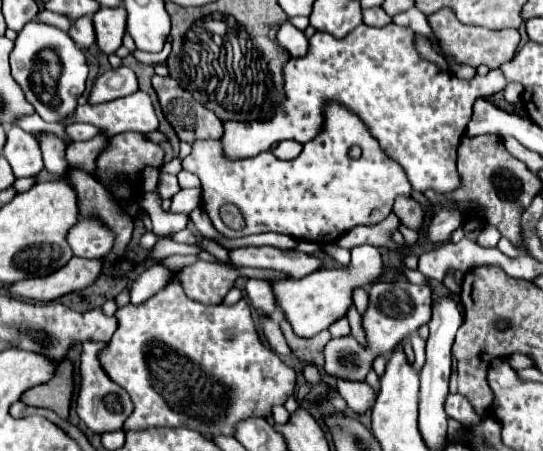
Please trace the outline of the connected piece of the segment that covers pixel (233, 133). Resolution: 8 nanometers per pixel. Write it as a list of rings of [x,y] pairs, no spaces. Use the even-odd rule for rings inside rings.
[[[389,23],[385,27],[369,27],[359,25],[343,39],[337,39],[329,33],[317,31],[311,37],[309,51],[305,57],[293,57],[285,65],[285,91],[287,99],[277,107],[273,119],[269,121],[251,121],[251,123],[223,123],[223,153],[227,159],[247,159],[255,157],[263,151],[269,151],[275,143],[283,139],[295,139],[299,143],[307,143],[311,137],[315,137],[321,131],[323,125],[323,101],[335,99],[343,101],[351,111],[355,111],[371,129],[371,133],[379,139],[381,147],[391,155],[407,173],[411,185],[415,191],[427,191],[435,189],[441,193],[453,191],[459,185],[459,173],[455,165],[457,157],[457,145],[463,137],[463,131],[467,123],[471,121],[473,103],[481,97],[491,97],[505,89],[507,81],[503,79],[503,73],[499,69],[493,69],[487,73],[487,77],[475,75],[471,81],[463,81],[455,75],[449,75],[441,69],[437,69],[433,63],[419,57],[419,53],[413,47],[413,31],[395,23]]]

